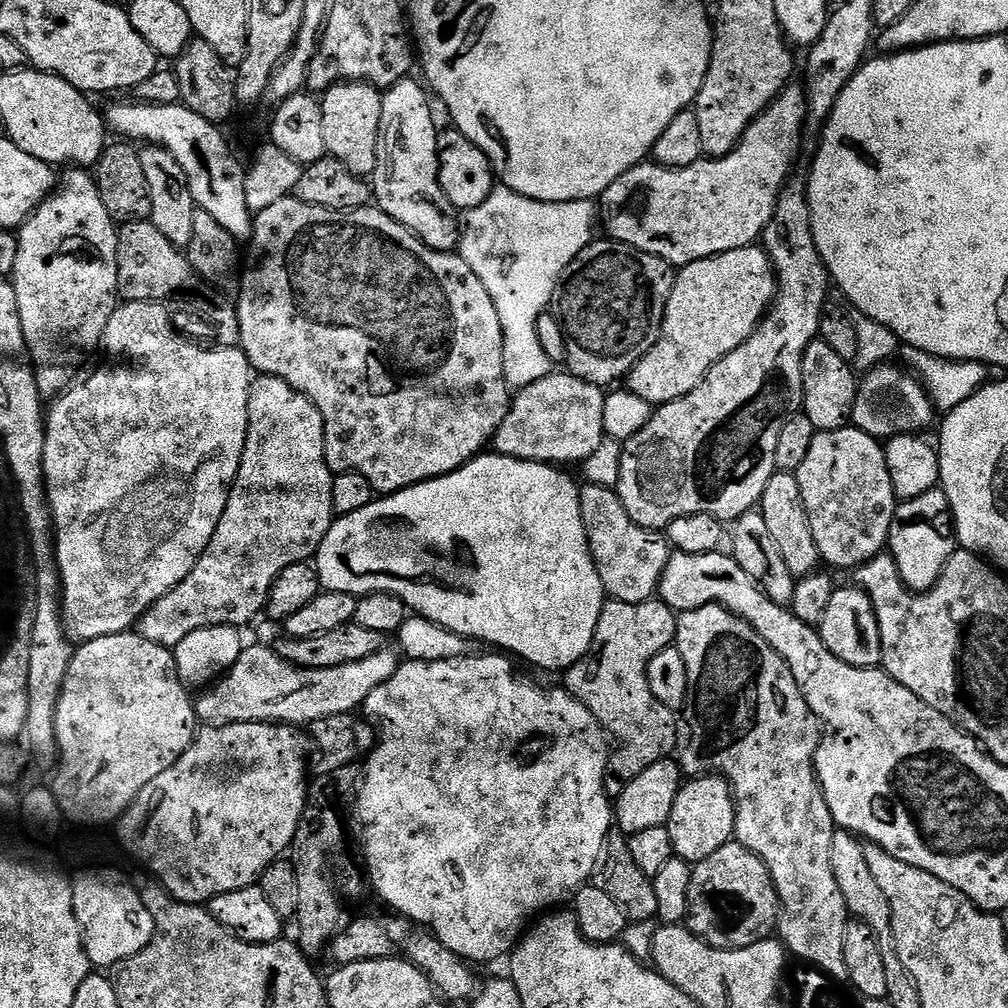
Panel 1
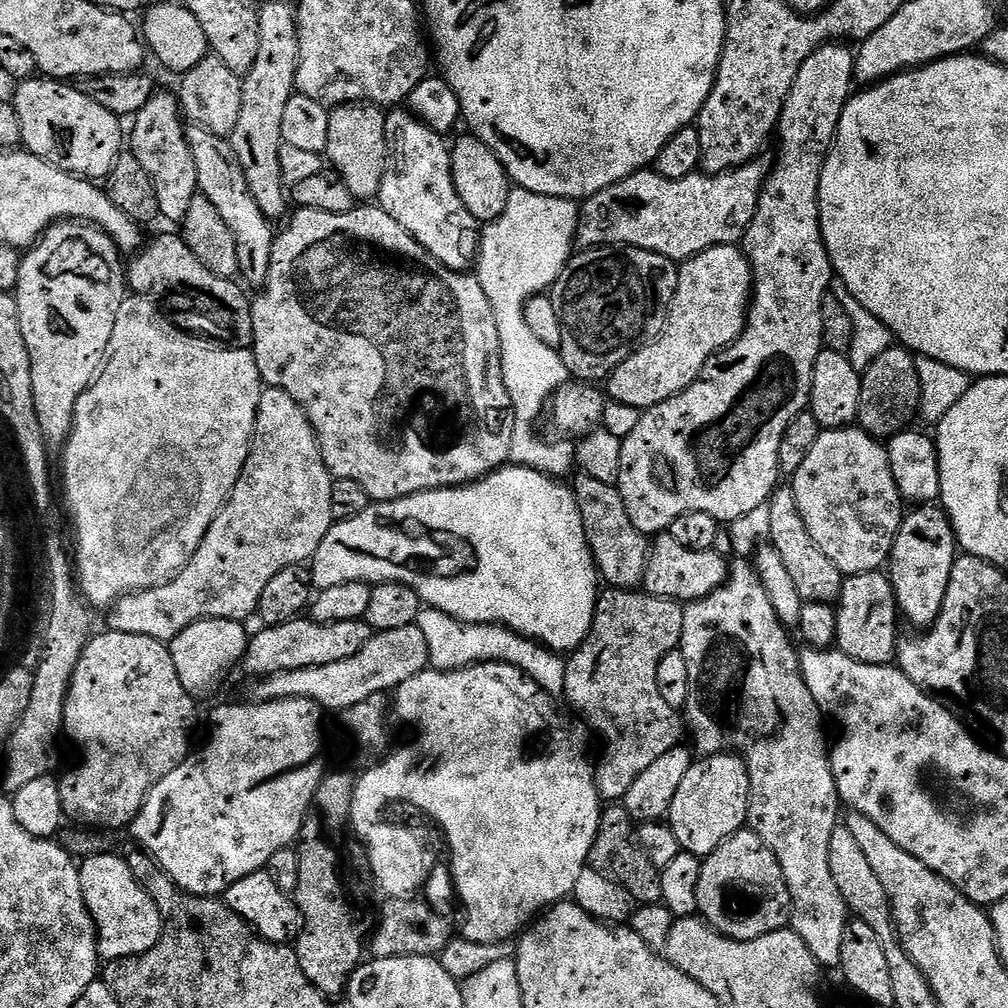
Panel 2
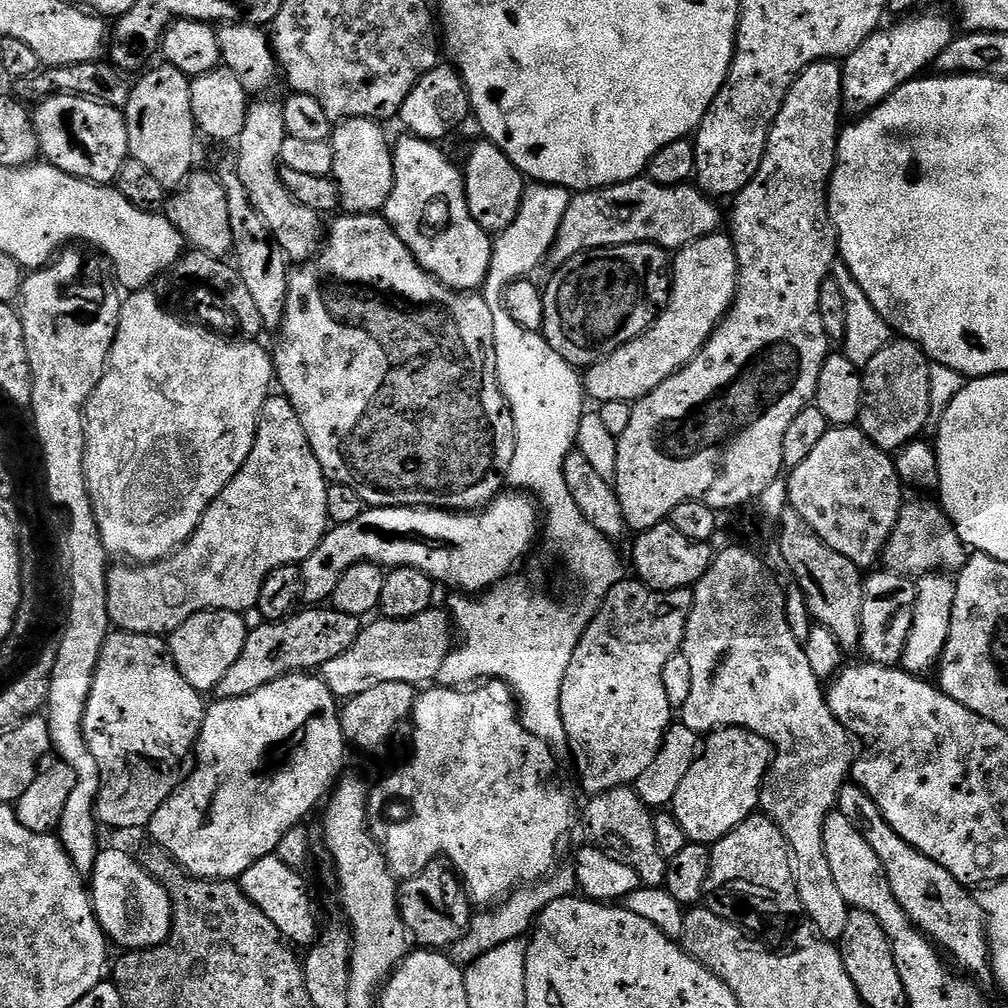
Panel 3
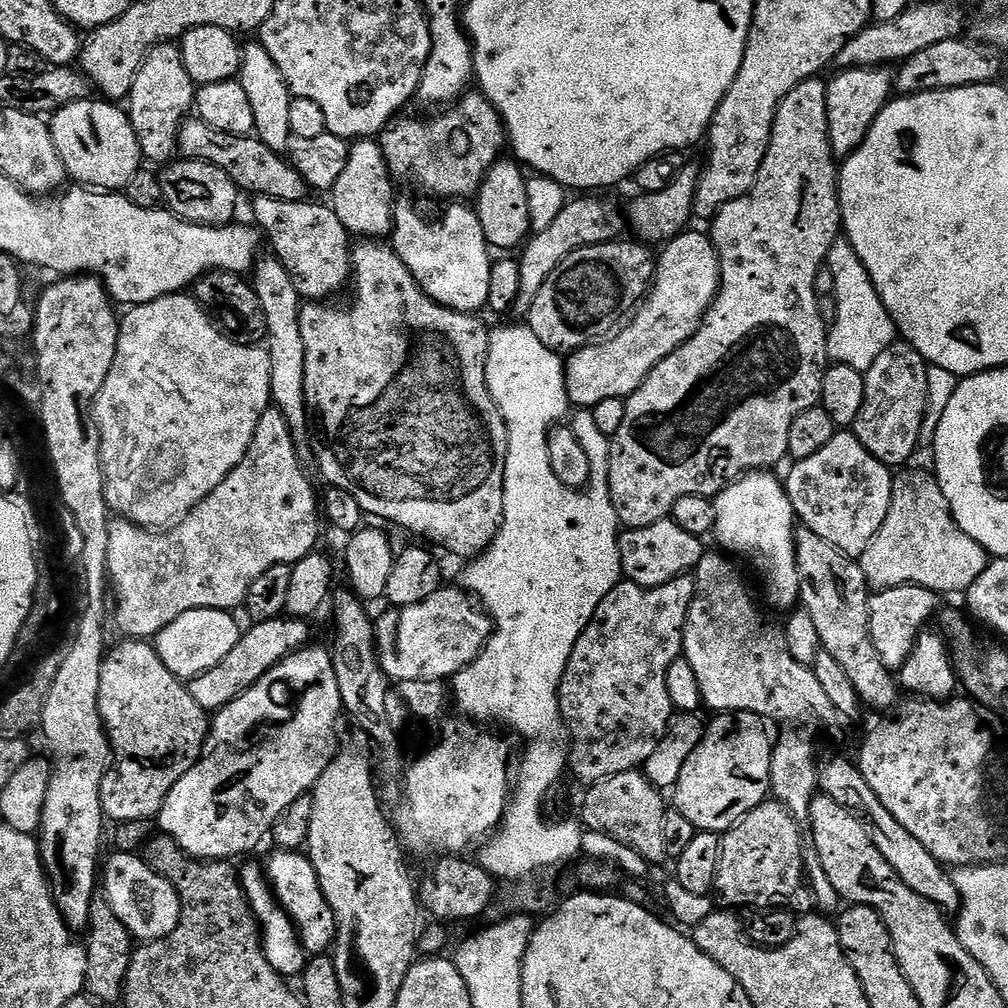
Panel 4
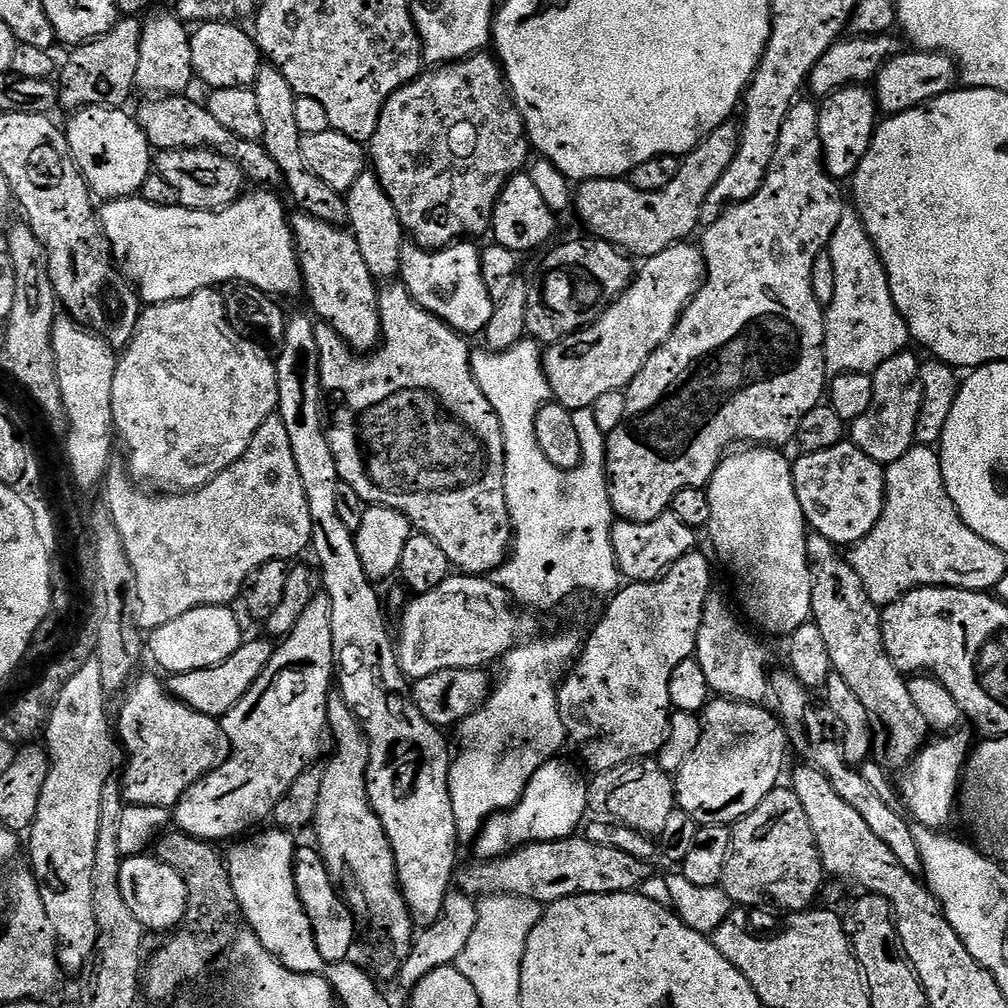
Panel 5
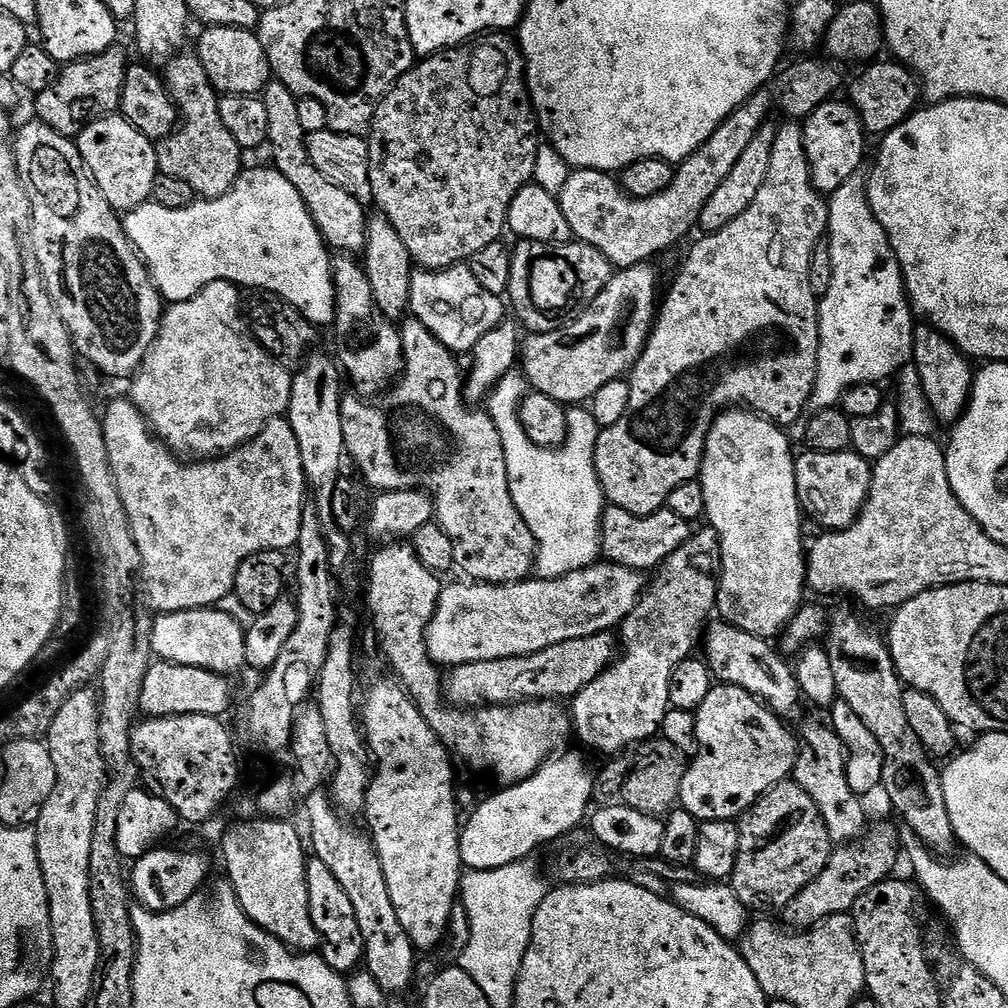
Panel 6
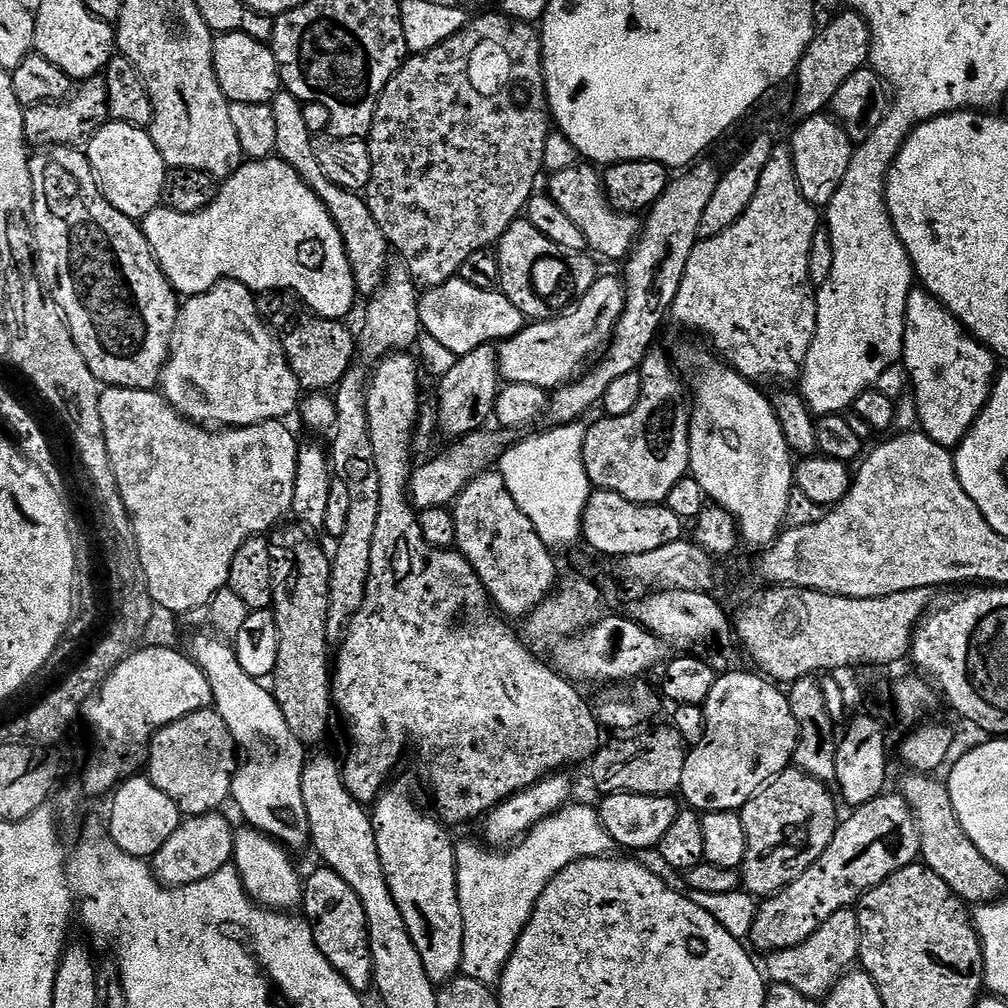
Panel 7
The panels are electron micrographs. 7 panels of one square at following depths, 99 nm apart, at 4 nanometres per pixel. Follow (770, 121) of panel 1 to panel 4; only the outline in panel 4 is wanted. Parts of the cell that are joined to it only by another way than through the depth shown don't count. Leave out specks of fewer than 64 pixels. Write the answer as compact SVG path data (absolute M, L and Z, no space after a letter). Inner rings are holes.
M596 194L581 196L584 196L581 200L569 199L562 214L558 214L558 218L554 218L554 222L546 226L546 230L536 232L519 253L522 282L518 289L514 312L515 315L520 315L520 318L527 317L530 306L534 306L534 298L538 298L538 290L546 286L546 278L550 278L550 274L554 274L554 270L558 270L558 266L562 266L562 262L566 262L566 258L570 258L574 250L608 244L611 240L619 240L625 235L626 216L621 209L619 212L610 201L599 200L596 197L599 195Z

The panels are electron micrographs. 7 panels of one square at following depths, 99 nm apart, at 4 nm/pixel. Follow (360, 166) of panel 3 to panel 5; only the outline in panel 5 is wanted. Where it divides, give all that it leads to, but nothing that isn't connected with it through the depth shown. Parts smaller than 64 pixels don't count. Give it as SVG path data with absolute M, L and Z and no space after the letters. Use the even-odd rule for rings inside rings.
M366 170L350 186L346 193L348 202L348 224L354 239L358 242L358 250L362 250L362 259L370 274L377 282L392 282L399 277L402 262L402 246L406 243L406 233L398 218L398 210L394 210L394 202L382 190L375 171Z

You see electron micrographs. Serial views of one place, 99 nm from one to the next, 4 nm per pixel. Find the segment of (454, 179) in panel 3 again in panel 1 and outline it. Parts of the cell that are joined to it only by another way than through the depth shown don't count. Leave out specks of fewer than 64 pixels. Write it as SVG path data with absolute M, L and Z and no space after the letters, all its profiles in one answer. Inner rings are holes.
M399 80L393 88L383 93L382 122L378 126L378 166L370 177L374 204L387 216L394 218L394 222L409 228L426 246L439 252L456 252L460 246L462 224L451 216L453 213L440 185L440 132L436 128L435 118L432 117L432 108L428 105L429 93L425 85L417 80Z

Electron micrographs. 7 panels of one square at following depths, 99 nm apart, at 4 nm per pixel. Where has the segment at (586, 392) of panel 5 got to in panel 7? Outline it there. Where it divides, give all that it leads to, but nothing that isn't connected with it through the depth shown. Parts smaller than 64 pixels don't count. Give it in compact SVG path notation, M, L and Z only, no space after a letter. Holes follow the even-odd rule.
M601 275L571 310L553 320L525 323L523 330L499 345L496 364L500 367L501 381L510 384L527 382L545 390L564 387L581 375L583 364L592 355L603 353L612 343L612 333L623 312L624 283L621 277Z

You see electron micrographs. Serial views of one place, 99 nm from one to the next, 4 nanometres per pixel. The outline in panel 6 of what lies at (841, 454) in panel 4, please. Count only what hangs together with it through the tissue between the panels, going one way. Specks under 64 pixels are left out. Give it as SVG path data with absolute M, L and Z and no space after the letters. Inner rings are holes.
M804 450L795 457L796 489L800 507L821 524L824 530L848 528L860 516L870 494L872 464L856 451L814 452Z

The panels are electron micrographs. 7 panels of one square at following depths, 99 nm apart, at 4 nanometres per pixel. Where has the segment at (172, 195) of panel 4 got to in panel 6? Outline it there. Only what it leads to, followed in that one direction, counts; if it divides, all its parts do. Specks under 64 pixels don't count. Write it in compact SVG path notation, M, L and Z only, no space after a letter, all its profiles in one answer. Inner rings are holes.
M192 50L181 51L168 61L166 83L183 123L175 132L171 132L166 139L156 144L160 172L170 178L182 178L182 182L187 182L197 197L217 200L231 190L242 171L242 150L238 142L234 142L230 130L222 126L222 114L218 114L220 96L210 78L206 78L206 70Z

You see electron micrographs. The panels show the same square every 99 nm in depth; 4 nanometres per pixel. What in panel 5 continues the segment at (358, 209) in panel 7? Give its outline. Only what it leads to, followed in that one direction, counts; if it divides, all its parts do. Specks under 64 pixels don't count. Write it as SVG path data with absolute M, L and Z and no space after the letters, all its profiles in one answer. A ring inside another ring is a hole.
M265 63L260 69L254 85L254 91L258 98L258 110L262 113L262 130L264 149L278 162L278 170L283 183L288 184L288 192L292 200L297 204L299 211L305 216L313 216L322 222L330 222L341 226L348 224L348 202L338 190L326 186L322 178L318 178L304 166L304 159L300 153L300 131L298 122L294 119L294 102L296 91L282 78L282 74L274 65Z

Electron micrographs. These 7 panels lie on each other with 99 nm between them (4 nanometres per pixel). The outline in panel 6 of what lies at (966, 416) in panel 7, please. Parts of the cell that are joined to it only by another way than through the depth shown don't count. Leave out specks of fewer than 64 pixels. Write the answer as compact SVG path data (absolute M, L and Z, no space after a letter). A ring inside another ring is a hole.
M931 326L920 327L914 332L914 363L918 374L922 374L922 387L926 389L926 398L930 398L930 410L934 410L941 425L951 426L964 413L968 397L972 395L974 368L971 368L973 365L969 357L965 356L947 336L943 336Z

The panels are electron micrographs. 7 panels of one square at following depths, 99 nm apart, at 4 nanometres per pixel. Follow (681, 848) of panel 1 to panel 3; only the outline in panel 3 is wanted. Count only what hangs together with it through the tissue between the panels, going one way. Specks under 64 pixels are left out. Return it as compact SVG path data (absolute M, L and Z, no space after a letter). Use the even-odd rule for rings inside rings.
M718 728L703 741L699 758L686 770L678 794L674 794L670 811L689 841L694 844L718 843L757 811L764 775L774 751L761 733L746 728Z

